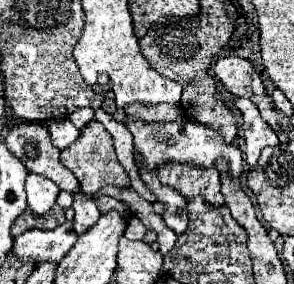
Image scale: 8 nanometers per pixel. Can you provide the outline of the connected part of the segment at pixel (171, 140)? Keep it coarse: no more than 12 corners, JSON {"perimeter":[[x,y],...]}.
{"perimeter":[[126,116],[146,168],[178,160],[212,166],[226,158],[240,178],[240,150],[220,132],[180,116],[144,122]]}

